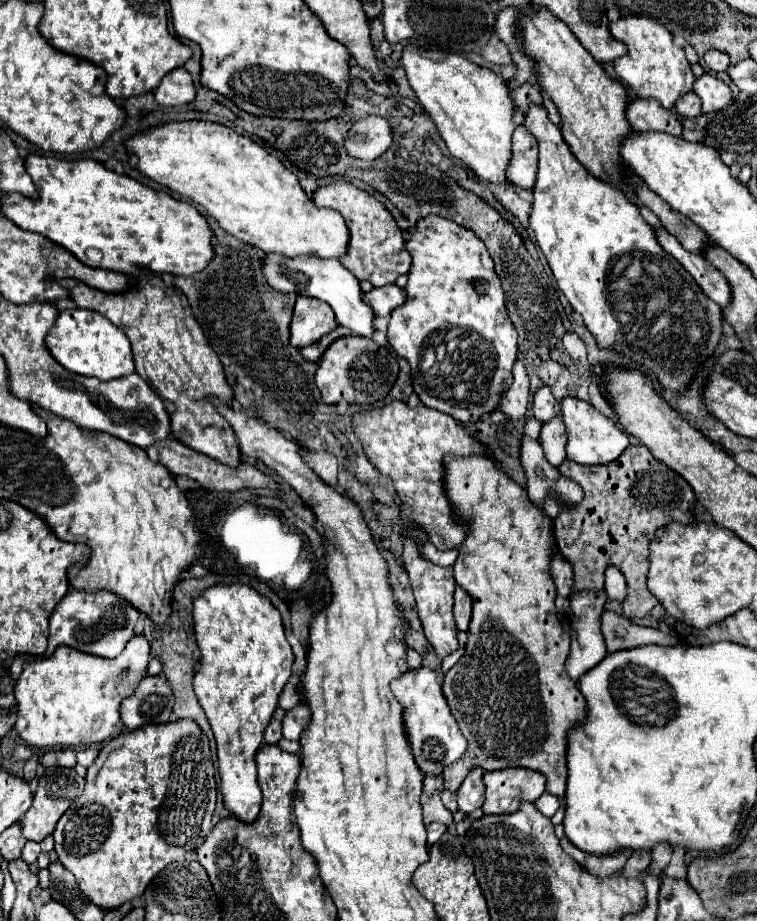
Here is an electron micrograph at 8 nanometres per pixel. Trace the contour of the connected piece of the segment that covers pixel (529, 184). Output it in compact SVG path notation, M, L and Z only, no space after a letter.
M517 126L513 132L513 160L507 168L507 178L519 188L533 188L535 172L539 164L539 150L535 144L535 136L527 132L527 128Z

